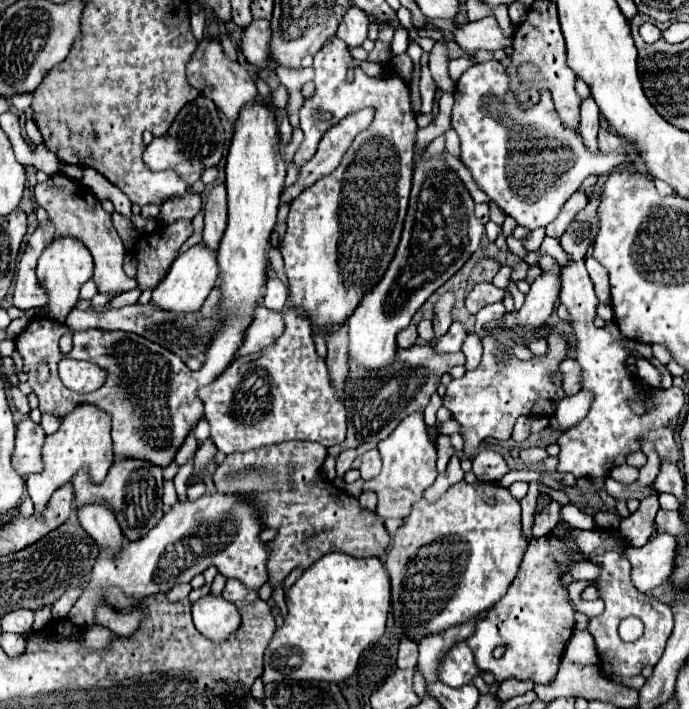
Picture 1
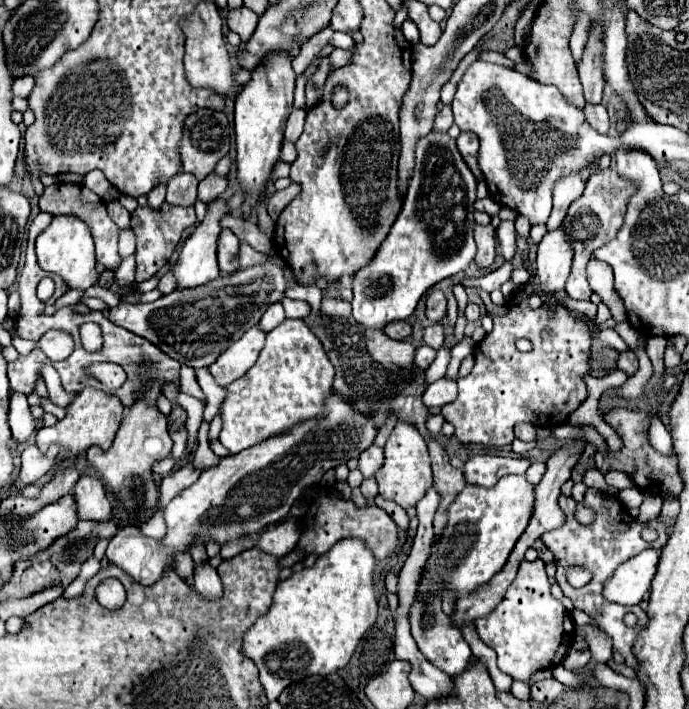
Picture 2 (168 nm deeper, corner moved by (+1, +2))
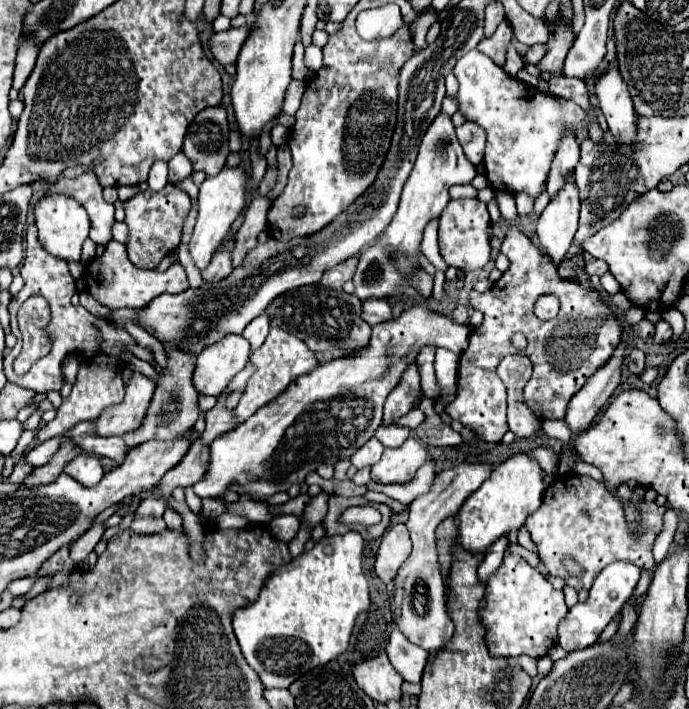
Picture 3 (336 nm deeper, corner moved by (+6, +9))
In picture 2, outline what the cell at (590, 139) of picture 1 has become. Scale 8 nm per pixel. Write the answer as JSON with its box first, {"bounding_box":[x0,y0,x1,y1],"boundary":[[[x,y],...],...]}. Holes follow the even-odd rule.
{"bounding_box":[579,28,603,104],"boundary":[[[595,28],[589,34],[585,44],[585,54],[579,64],[579,78],[583,84],[583,94],[587,104],[599,104],[603,96],[603,64],[599,64],[599,36],[601,32]]]}

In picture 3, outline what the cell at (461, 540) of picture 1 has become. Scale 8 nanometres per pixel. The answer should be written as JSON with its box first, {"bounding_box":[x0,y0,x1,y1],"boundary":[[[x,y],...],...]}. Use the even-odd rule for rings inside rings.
{"bounding_box":[458,453,544,553],"boundary":[[[514,453],[512,457],[496,465],[492,475],[480,485],[478,491],[468,497],[458,513],[462,547],[472,553],[486,553],[490,545],[506,531],[518,531],[518,527],[524,525],[526,517],[534,513],[542,503],[542,479],[544,471],[540,469],[538,461],[534,461],[534,457],[530,457],[528,453]]]}

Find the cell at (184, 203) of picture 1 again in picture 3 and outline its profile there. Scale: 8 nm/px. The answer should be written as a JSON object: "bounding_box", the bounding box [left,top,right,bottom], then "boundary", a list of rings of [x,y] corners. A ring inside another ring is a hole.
{"bounding_box":[168,151,192,183],"boundary":[[[178,151],[170,161],[168,161],[168,169],[170,169],[170,183],[182,181],[186,177],[192,175],[192,165],[186,159],[186,155],[182,151]]]}

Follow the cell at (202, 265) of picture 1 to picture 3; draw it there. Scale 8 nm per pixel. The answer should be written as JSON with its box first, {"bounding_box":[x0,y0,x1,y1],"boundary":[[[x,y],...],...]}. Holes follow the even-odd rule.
{"bounding_box":[190,167,248,269],"boundary":[[[224,167],[216,177],[208,177],[202,187],[200,187],[200,197],[198,197],[198,203],[200,203],[200,211],[198,211],[198,221],[196,221],[196,227],[194,227],[194,233],[192,233],[192,239],[190,239],[190,255],[196,263],[198,269],[204,269],[210,259],[212,259],[212,253],[216,251],[216,247],[220,245],[222,237],[230,231],[232,223],[236,221],[236,217],[244,211],[246,207],[246,193],[248,193],[248,175],[244,171],[244,167]]]}

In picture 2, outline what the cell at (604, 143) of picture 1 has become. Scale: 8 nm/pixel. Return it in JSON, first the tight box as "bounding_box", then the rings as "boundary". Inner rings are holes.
{"bounding_box":[585,104,609,134],"boundary":[[[587,104],[585,110],[587,110],[587,122],[589,122],[599,134],[607,134],[607,130],[609,130],[609,116],[607,116],[605,106],[601,106],[601,104],[597,104],[597,106]]]}

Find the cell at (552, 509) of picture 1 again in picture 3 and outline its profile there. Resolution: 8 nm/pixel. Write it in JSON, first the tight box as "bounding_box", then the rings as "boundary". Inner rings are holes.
{"bounding_box":[526,473,666,591],"boundary":[[[566,473],[554,477],[554,483],[550,483],[544,493],[540,509],[526,519],[526,527],[538,549],[538,557],[544,561],[550,575],[560,577],[560,559],[564,557],[574,559],[584,573],[580,577],[562,573],[562,577],[566,585],[572,585],[576,591],[581,591],[589,590],[598,573],[608,563],[614,561],[627,561],[642,569],[653,569],[654,539],[662,529],[662,515],[666,507],[660,507],[656,503],[646,503],[642,499],[642,517],[644,517],[644,527],[648,527],[648,533],[644,533],[642,539],[636,541],[634,535],[626,529],[626,521],[620,507],[620,499],[630,499],[630,497],[638,495],[632,493],[630,487],[626,485],[618,487],[616,493],[610,493],[604,483],[598,483],[588,475]]]}

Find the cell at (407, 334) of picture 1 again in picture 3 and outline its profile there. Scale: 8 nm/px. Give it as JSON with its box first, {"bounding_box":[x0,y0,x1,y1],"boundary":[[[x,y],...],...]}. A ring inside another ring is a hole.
{"bounding_box":[362,299,392,325],"boundary":[[[368,299],[366,303],[362,301],[362,319],[368,321],[368,325],[378,325],[380,321],[392,319],[392,309],[384,299]]]}

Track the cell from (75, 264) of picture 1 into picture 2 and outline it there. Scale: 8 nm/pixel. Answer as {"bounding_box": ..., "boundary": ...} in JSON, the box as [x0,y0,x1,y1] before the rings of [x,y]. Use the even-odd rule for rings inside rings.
{"bounding_box":[37,216,99,292],"boundary":[[[55,216],[53,222],[41,236],[37,238],[37,260],[43,270],[55,272],[63,278],[63,282],[71,290],[85,292],[89,286],[95,286],[99,274],[95,272],[95,254],[93,254],[93,240],[87,224],[75,216]]]}

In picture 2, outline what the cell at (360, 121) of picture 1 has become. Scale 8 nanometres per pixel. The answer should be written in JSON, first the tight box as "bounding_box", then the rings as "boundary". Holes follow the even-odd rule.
{"bounding_box":[267,182,299,220],"boundary":[[[295,182],[295,184],[291,184],[289,188],[285,188],[285,190],[279,190],[279,192],[275,192],[273,196],[269,196],[269,202],[267,202],[267,212],[269,212],[269,216],[273,218],[273,220],[277,220],[279,218],[279,214],[283,212],[283,208],[295,198],[295,196],[299,196],[299,184]]]}

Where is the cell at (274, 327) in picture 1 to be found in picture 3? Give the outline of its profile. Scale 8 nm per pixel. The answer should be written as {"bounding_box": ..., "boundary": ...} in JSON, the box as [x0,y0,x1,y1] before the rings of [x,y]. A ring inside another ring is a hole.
{"bounding_box":[192,335,250,397],"boundary":[[[226,335],[222,337],[222,341],[216,341],[214,345],[208,345],[196,361],[196,369],[194,369],[194,377],[192,377],[192,385],[196,387],[198,393],[202,395],[212,395],[212,397],[220,397],[222,391],[226,389],[226,385],[230,383],[230,379],[242,371],[248,363],[248,353],[250,353],[250,343],[240,337],[240,335]]]}

